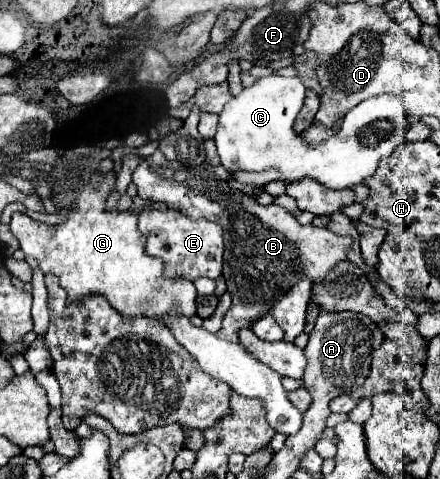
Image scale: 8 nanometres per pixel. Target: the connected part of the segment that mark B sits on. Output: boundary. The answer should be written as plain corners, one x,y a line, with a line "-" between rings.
155,151
149,159
139,161
133,181
139,187
141,199
151,199
165,203
167,207
181,209
191,219
209,219
229,227
223,277
233,303
225,313
218,335
230,342
238,341
237,331
241,327
249,327
255,317
269,313
273,305
299,281
299,275
307,275
313,283
319,283
327,271
335,267
335,263
347,259
345,253
351,245
349,237
339,237
329,229
319,229
313,225
299,225
283,207
263,207
255,199
247,199
241,191
229,187
227,181
215,179
215,175
205,167
187,167
179,161
169,161
161,151

